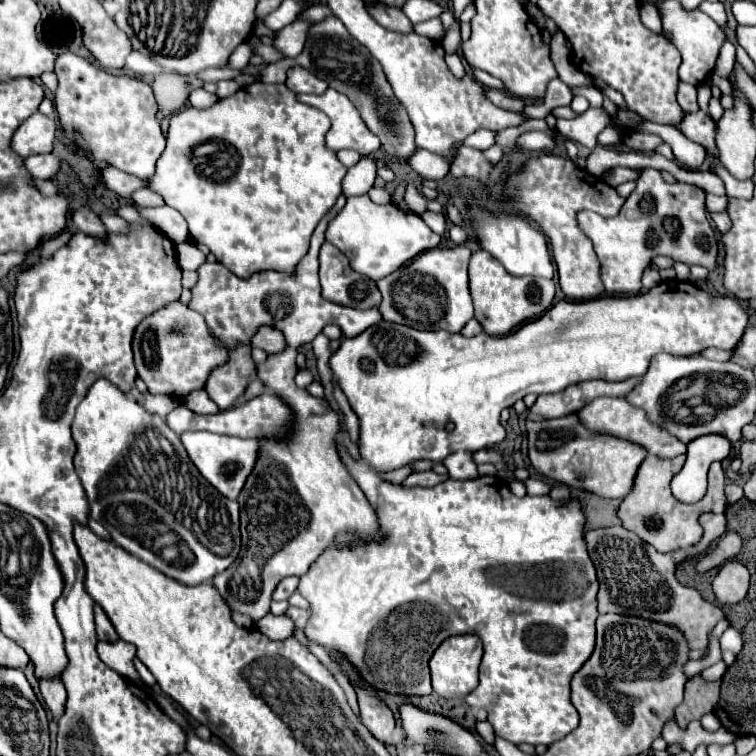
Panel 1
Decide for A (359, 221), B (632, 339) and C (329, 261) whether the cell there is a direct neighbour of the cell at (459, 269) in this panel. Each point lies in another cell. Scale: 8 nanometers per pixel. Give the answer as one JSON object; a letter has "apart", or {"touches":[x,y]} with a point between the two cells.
{"A":{"touches":[407,262]},"B":{"touches":[419,329]},"C":{"touches":[380,293]}}

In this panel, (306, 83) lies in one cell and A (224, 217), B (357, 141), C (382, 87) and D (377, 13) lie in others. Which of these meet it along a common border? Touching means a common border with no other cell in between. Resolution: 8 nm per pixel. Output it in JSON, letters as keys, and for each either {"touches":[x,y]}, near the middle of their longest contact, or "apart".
{"A":{"touches":[289,89]},"B":{"touches":[312,93]},"C":{"touches":[308,70]},"D":"apart"}

